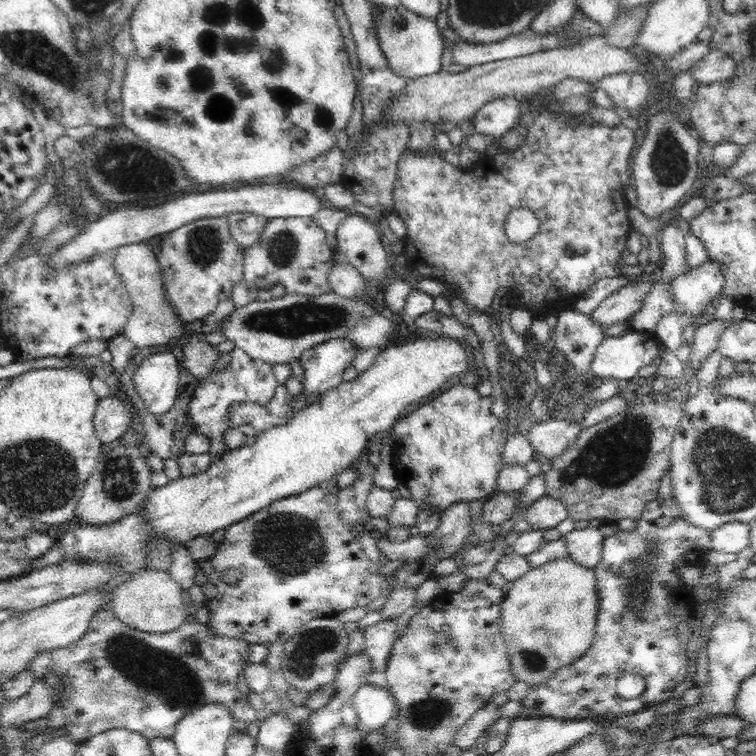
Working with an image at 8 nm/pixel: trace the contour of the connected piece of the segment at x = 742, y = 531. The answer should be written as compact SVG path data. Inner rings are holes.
M730 522L711 532L714 550L738 554L749 547L750 523Z

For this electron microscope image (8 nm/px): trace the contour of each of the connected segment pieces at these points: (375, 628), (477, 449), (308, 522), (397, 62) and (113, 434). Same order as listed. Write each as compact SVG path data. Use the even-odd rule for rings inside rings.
M382 619L362 630L364 644L361 648L372 661L372 672L385 672L393 644L397 638L396 620Z
M459 381L443 391L440 396L431 396L409 409L388 432L394 442L392 464L397 479L408 486L412 499L428 502L442 511L454 503L469 503L489 497L496 491L497 478L502 470L502 452L508 437L506 423L490 412L494 402L492 395L479 397L472 386L463 386Z
M316 486L276 500L226 528L224 539L217 543L215 553L208 560L195 561L198 571L217 588L217 594L209 600L202 615L206 626L212 629L212 635L270 645L276 640L290 638L299 626L313 618L332 617L342 610L356 607L360 584L370 574L368 568L373 562L354 539L350 527L341 521L327 493L324 486ZM230 568L238 568L242 573L241 580L235 585L222 580L222 572Z
M402 5L379 7L376 12L373 12L372 18L374 18L376 37L380 42L382 53L388 61L388 67L394 73L406 80L414 80L441 71L442 64L440 62L442 62L442 53L445 49L445 40L440 35L436 19L420 16Z
M106 397L99 399L93 423L98 439L102 444L119 440L126 432L131 421L130 411L122 397Z

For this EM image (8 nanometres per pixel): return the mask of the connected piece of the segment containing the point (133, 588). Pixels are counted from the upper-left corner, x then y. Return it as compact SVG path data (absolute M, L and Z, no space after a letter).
M144 569L113 588L110 607L120 622L136 630L149 633L169 633L180 628L189 618L189 609L182 600L182 587L168 571Z

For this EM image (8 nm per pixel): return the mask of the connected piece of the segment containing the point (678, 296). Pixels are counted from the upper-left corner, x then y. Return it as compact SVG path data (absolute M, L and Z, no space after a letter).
M708 260L696 270L678 276L671 284L671 298L675 300L672 314L703 316L713 298L722 293L725 277L719 264Z

